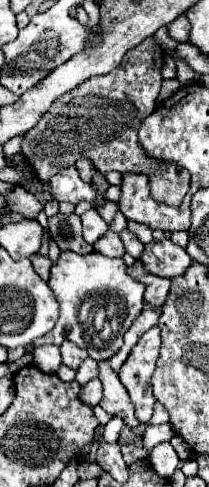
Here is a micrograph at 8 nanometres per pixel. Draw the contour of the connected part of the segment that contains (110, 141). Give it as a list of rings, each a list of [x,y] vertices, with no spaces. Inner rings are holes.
[[[154,38],[140,42],[126,52],[124,62],[112,72],[96,78],[88,78],[74,90],[60,96],[40,122],[26,132],[22,154],[34,166],[34,172],[42,182],[48,182],[62,166],[72,166],[78,158],[86,156],[94,162],[96,170],[106,174],[110,170],[136,172],[150,176],[151,196],[157,202],[178,206],[188,192],[190,174],[184,168],[170,164],[156,164],[148,158],[138,144],[138,128],[146,116],[156,110],[156,98],[160,92],[160,64],[164,52]]]

